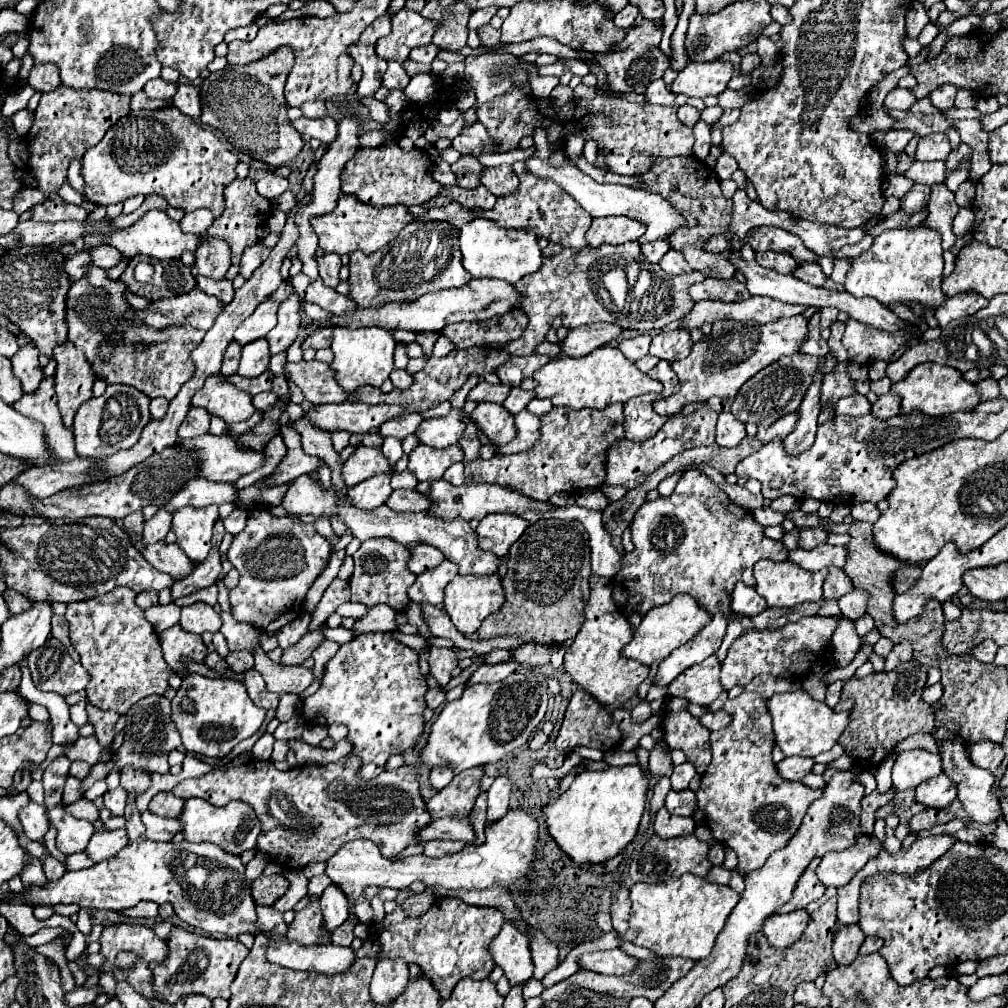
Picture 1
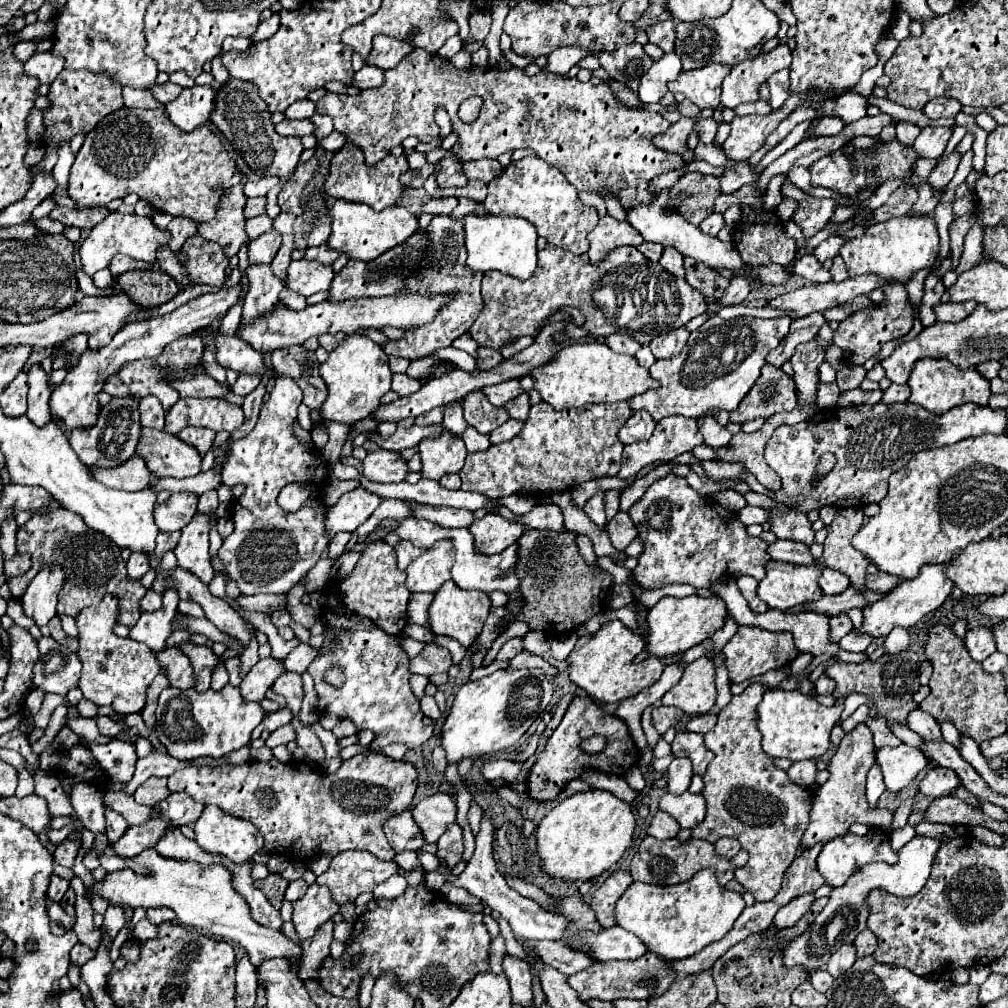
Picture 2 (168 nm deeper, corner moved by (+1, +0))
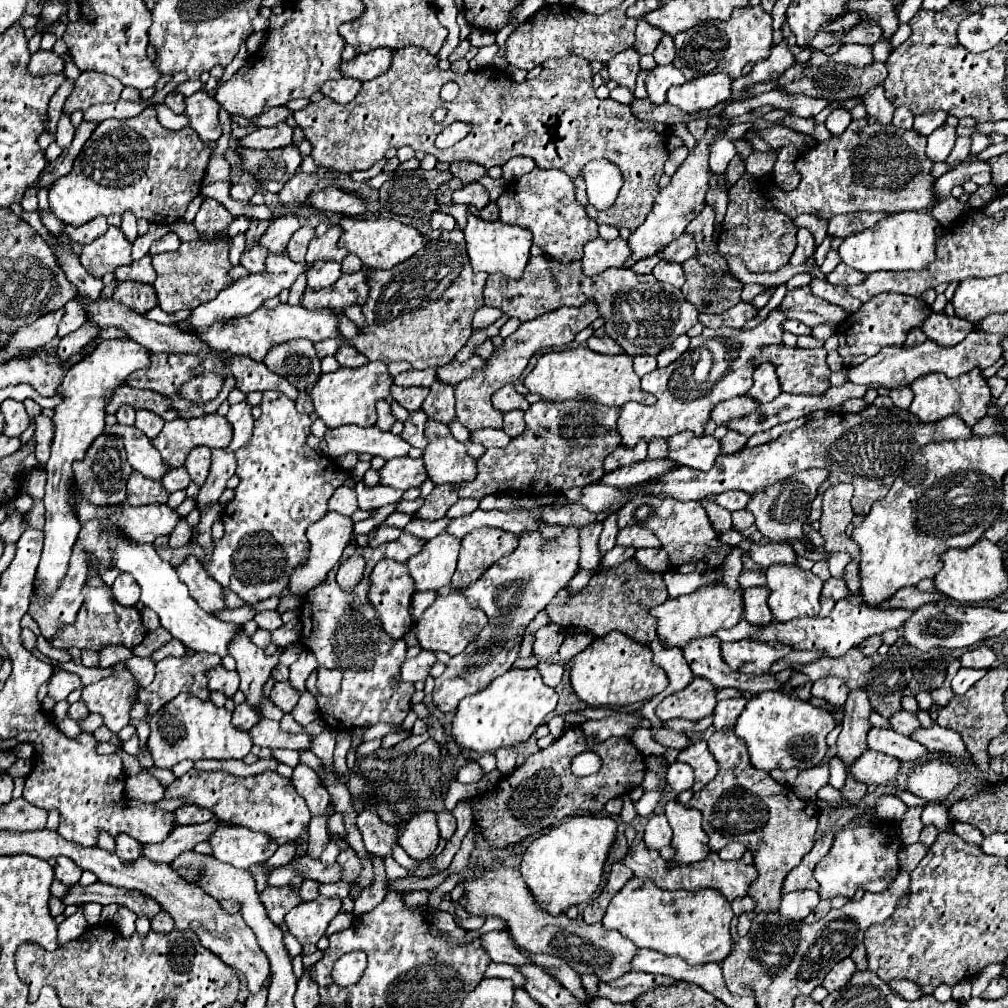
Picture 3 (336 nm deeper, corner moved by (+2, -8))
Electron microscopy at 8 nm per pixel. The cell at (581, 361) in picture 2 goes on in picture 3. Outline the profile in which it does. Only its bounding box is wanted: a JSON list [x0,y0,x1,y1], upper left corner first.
[524,346,656,406]

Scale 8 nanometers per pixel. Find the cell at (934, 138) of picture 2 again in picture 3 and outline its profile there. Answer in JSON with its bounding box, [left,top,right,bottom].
[926,124,956,162]

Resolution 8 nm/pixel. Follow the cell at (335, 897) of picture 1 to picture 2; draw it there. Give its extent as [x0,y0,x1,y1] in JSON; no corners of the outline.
[297,920,333,982]

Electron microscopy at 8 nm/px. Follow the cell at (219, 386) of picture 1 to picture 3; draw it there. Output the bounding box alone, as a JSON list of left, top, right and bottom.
[152,414,230,468]

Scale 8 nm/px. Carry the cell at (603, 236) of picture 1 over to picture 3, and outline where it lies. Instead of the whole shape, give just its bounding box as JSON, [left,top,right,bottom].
[584,238,632,276]

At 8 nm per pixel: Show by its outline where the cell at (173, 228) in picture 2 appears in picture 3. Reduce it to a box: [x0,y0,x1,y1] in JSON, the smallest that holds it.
[150,232,182,256]

